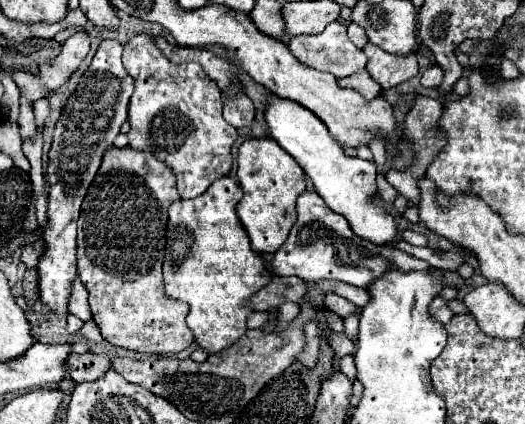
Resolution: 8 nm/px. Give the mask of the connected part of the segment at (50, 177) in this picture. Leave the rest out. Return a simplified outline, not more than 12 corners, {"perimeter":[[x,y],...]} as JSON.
{"perimeter":[[107,38],[57,120],[39,300],[69,314],[77,218],[135,80]]}

